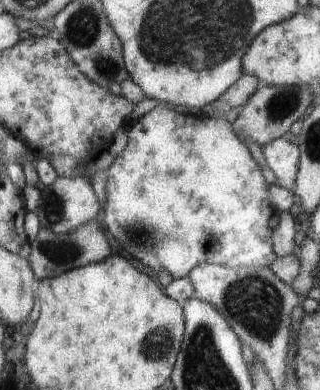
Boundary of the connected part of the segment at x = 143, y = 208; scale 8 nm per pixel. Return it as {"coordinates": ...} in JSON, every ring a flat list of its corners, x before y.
{"coordinates":[[164,106,153,108,142,118,130,122,129,141,127,147,115,158,111,167,106,170,107,177,107,203,105,204,105,223,107,229,121,244,129,250,135,258,139,258,145,266,149,266,155,272,167,272,173,279,187,277,192,269,200,263,218,263,227,267,255,267,267,265,268,267,277,259,271,243,271,229,268,226,270,217,275,213,270,204,268,184,262,176,262,172,252,158,250,150,243,140,236,136,233,126,227,120,218,117,193,116,188,111,180,114,168,110]]}

